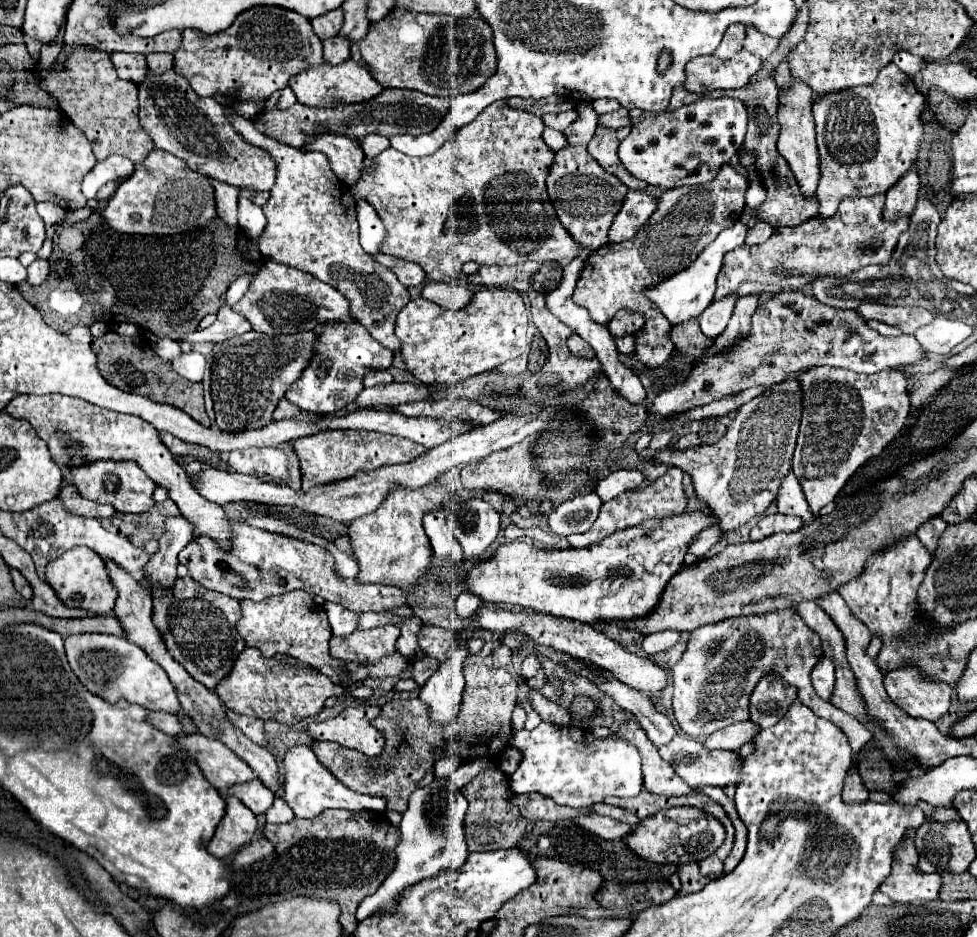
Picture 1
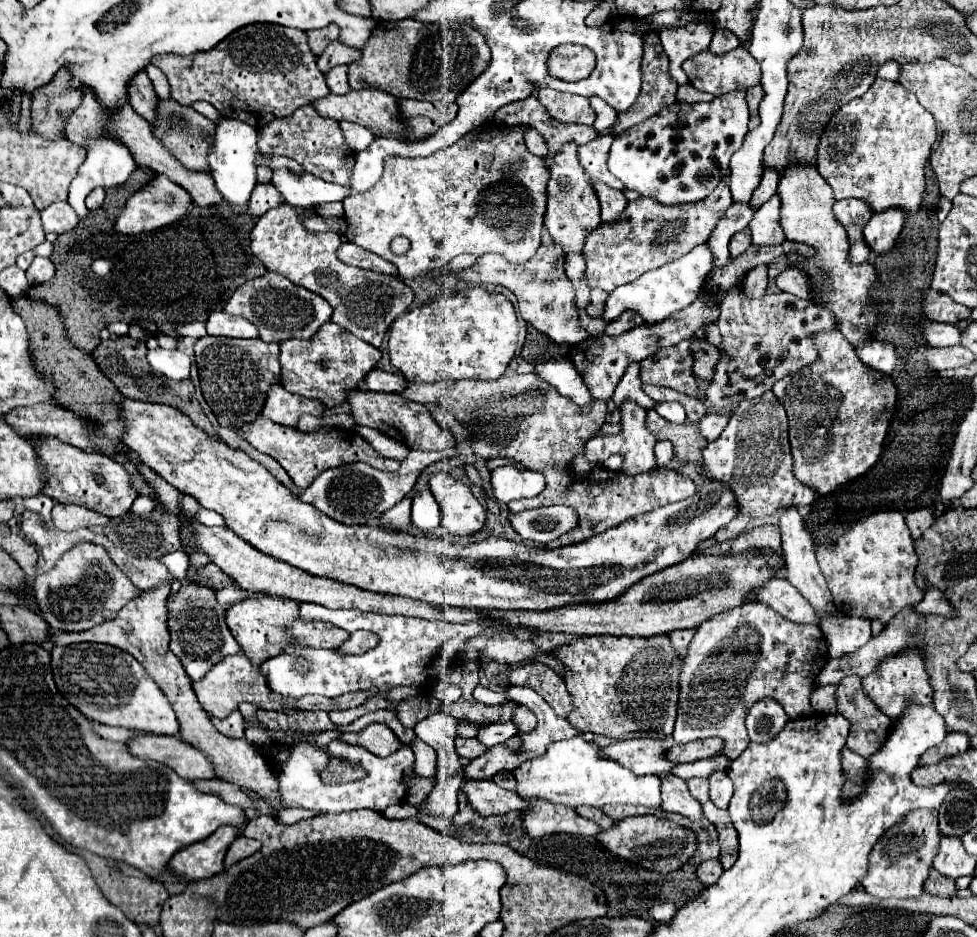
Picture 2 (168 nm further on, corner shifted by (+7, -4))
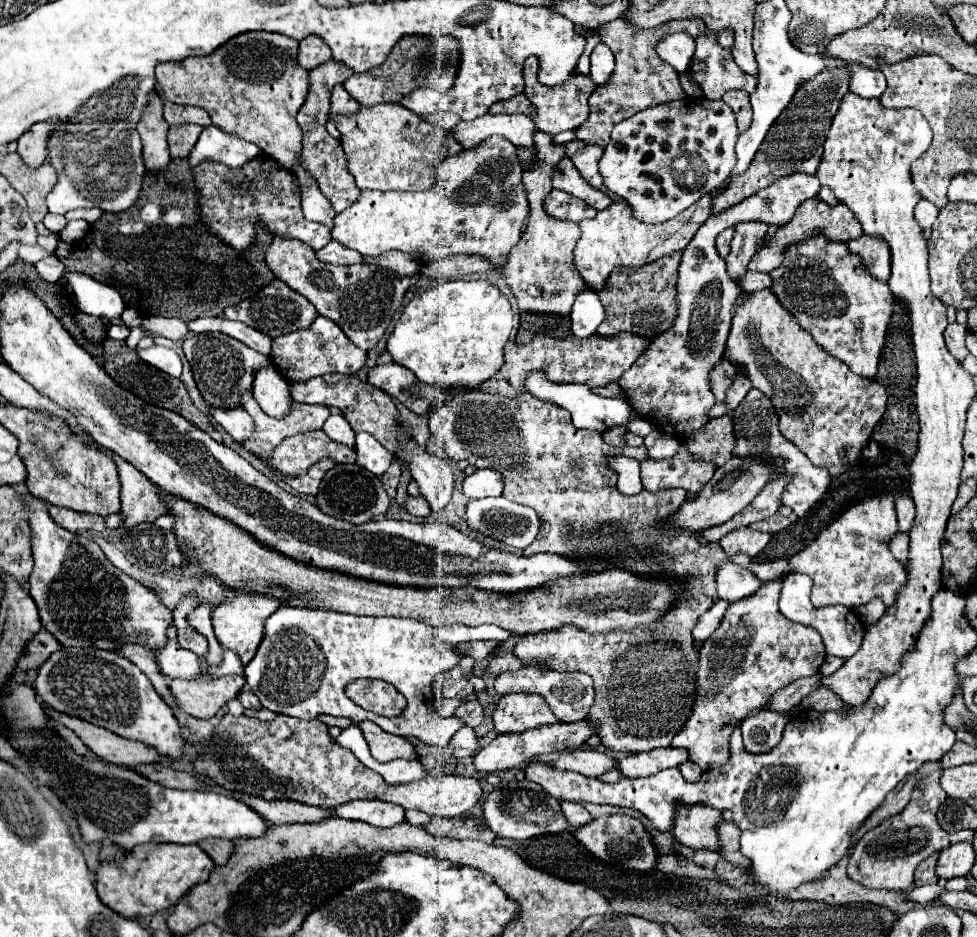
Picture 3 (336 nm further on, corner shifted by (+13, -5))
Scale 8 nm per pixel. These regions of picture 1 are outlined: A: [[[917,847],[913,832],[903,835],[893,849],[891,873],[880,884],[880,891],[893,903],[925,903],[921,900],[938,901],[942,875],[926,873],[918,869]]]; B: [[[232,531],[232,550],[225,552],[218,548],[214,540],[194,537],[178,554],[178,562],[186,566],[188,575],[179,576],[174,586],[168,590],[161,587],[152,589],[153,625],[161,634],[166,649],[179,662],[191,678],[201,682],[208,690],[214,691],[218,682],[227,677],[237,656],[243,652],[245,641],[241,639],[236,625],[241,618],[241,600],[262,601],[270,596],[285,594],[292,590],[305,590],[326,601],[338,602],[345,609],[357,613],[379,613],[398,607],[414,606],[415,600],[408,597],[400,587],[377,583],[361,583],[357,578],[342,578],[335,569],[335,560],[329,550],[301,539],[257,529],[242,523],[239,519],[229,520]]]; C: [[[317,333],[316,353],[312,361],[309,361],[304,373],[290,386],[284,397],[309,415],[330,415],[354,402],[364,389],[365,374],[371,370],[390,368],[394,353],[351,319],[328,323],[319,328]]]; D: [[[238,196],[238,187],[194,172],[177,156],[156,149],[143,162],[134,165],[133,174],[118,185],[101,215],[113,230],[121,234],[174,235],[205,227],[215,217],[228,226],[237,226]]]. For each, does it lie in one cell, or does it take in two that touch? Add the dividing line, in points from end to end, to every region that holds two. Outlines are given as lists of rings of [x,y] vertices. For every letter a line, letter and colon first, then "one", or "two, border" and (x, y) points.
A: one
B: two, border (188, 575), (205, 587), (220, 591), (239, 601)
C: one
D: two, border (211, 179), (210, 182), (214, 193), (214, 208), (217, 216)

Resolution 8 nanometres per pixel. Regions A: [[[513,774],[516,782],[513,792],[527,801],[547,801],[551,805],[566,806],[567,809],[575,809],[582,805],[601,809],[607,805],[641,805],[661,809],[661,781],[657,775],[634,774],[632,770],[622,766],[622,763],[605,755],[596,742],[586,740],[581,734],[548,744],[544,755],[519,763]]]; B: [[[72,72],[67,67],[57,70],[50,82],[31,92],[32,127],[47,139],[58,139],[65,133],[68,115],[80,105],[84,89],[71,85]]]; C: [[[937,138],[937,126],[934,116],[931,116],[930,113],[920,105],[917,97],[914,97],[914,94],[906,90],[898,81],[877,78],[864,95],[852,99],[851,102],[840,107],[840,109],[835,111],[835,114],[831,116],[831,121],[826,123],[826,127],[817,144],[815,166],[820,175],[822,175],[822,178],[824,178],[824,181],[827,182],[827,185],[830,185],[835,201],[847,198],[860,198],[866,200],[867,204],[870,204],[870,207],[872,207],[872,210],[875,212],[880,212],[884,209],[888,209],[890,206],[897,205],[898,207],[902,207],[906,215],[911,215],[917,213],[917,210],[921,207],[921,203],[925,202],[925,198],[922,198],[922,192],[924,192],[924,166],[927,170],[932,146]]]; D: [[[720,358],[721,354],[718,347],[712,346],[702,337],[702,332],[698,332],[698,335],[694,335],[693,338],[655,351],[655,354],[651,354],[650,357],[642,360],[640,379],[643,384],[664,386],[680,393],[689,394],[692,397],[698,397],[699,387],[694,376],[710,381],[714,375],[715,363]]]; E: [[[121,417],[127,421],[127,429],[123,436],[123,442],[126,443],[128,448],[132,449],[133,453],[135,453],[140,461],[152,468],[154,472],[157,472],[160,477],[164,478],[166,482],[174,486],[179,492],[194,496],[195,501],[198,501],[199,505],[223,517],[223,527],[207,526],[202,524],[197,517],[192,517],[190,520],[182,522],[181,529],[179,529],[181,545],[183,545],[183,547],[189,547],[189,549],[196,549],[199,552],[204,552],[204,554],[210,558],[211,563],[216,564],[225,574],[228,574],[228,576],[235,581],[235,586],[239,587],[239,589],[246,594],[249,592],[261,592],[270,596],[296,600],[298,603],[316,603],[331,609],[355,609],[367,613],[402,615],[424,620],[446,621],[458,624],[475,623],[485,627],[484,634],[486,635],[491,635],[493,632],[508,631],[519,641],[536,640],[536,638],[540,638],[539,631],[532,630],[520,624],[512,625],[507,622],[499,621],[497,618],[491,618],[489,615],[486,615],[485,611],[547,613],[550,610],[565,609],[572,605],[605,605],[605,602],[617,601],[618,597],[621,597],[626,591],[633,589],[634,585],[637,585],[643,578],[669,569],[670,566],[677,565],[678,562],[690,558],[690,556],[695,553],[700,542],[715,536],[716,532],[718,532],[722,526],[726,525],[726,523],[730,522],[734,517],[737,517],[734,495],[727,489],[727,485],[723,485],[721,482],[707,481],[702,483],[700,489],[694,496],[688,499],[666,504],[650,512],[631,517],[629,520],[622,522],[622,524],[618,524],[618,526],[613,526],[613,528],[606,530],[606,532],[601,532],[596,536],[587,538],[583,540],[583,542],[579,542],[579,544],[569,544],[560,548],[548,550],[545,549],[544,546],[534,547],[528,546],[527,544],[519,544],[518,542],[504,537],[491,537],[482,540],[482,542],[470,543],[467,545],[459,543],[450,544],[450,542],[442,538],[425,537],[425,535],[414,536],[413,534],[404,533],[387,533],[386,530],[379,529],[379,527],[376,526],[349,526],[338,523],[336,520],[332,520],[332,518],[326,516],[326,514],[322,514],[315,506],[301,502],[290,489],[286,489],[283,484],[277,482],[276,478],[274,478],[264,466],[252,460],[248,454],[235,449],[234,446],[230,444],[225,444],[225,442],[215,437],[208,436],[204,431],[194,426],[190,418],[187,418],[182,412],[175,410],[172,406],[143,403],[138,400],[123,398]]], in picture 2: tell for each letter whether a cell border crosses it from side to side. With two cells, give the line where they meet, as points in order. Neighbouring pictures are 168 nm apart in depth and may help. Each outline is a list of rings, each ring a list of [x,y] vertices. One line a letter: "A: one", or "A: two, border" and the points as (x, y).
A: one
B: one
C: one
D: two, border (701, 336), (697, 336), (690, 343), (694, 375)
E: two, border (224, 526), (264, 553), (289, 562), (312, 575), (338, 580), (370, 591), (484, 611)

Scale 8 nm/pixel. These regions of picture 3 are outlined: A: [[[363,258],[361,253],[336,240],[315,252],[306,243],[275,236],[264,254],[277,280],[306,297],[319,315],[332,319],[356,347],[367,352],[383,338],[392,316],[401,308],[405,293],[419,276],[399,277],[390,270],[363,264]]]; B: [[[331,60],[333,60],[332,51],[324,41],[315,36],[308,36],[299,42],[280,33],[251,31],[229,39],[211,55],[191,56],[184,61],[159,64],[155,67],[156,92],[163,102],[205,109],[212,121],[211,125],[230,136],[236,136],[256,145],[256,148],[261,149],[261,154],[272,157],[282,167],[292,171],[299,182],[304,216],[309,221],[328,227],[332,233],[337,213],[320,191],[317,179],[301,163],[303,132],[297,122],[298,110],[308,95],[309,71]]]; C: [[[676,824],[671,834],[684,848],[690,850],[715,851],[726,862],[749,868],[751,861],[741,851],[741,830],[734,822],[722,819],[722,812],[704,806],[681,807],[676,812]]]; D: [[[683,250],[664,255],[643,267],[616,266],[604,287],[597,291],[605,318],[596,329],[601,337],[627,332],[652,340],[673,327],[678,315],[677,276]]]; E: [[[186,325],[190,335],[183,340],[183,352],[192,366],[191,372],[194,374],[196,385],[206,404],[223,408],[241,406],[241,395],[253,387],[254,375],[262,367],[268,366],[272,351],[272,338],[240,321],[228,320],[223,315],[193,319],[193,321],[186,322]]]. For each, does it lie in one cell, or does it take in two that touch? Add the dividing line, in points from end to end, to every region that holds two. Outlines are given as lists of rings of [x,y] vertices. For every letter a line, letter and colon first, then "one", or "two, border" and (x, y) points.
A: two, border (315, 252), (314, 255), (326, 263), (337, 265), (362, 264)
B: two, border (299, 42), (296, 60), (308, 72)
C: two, border (723, 821), (718, 824), (717, 828), (721, 853)
D: one
E: two, border (190, 333), (223, 332), (244, 342), (253, 350), (269, 355)

